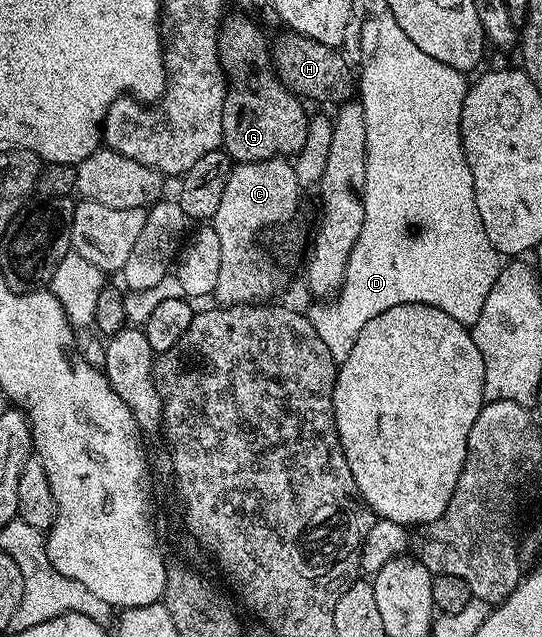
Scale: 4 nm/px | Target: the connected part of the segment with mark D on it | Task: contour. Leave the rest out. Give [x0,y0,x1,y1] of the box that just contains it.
[307,16,502,364]

